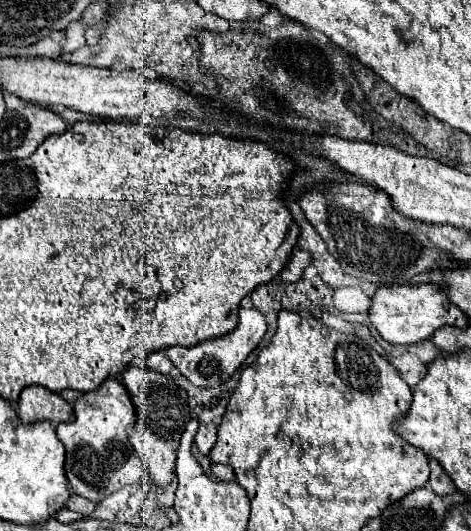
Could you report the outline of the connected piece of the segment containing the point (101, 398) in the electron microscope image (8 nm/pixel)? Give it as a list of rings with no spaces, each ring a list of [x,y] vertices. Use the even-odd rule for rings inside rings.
[[[107,379],[97,391],[83,393],[73,409],[75,421],[59,423],[55,429],[67,451],[67,479],[73,493],[97,504],[121,487],[137,483],[145,475],[145,461],[141,461],[141,455],[133,449],[129,441],[135,429],[135,407],[121,381]]]

